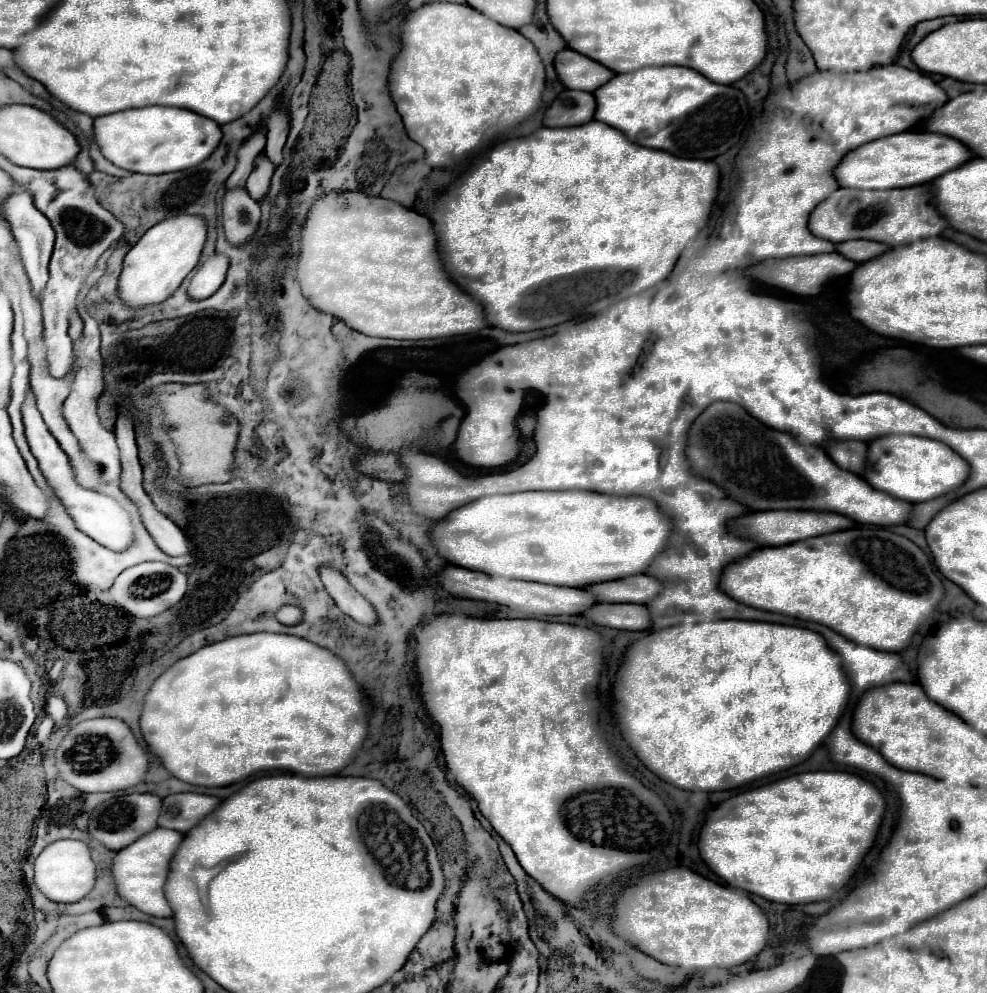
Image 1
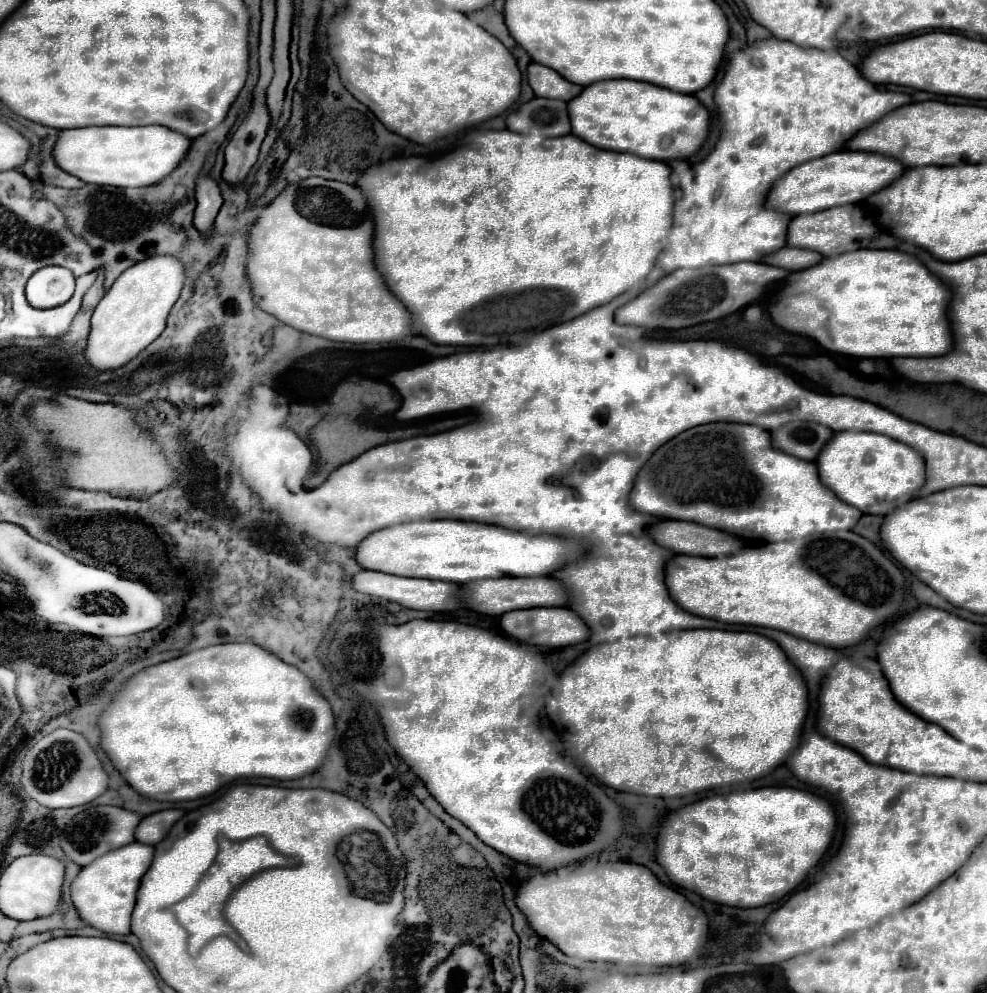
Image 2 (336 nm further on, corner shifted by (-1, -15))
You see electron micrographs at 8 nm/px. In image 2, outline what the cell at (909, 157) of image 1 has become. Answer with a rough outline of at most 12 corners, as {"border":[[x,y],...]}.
{"border":[[843,149],[801,163],[769,189],[781,213],[859,203],[903,165]]}

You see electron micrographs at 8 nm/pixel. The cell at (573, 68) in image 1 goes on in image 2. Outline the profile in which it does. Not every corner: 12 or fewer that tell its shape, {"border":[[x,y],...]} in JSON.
{"border":[[531,63],[527,81],[537,97],[569,101],[581,87]]}

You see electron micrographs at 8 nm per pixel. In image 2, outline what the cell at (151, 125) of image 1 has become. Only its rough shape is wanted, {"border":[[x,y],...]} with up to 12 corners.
{"border":[[161,125],[59,131],[55,163],[85,183],[145,187],[185,157]]}

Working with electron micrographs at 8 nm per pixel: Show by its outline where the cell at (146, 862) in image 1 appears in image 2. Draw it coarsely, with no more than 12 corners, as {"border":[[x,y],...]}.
{"border":[[153,847],[113,849],[71,883],[79,917],[131,933]]}

